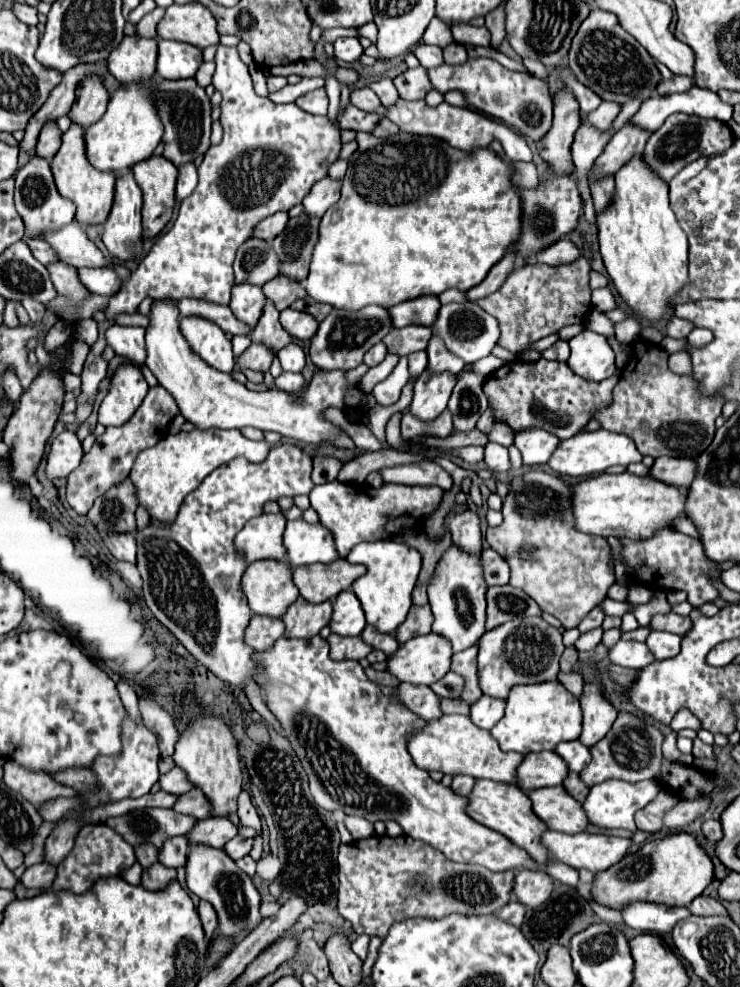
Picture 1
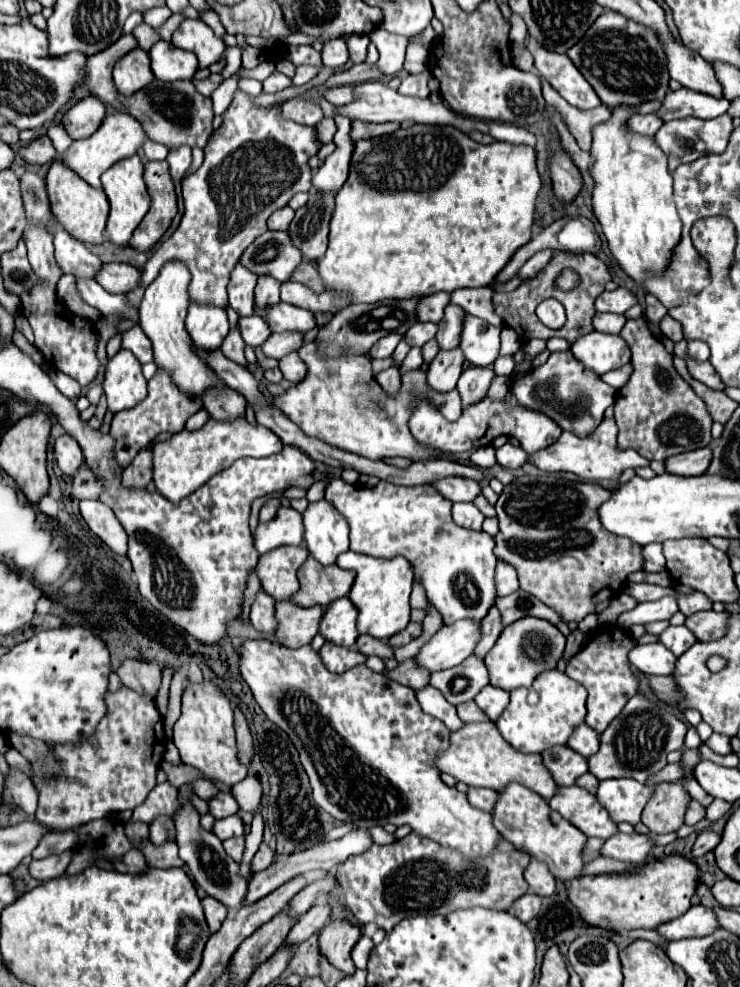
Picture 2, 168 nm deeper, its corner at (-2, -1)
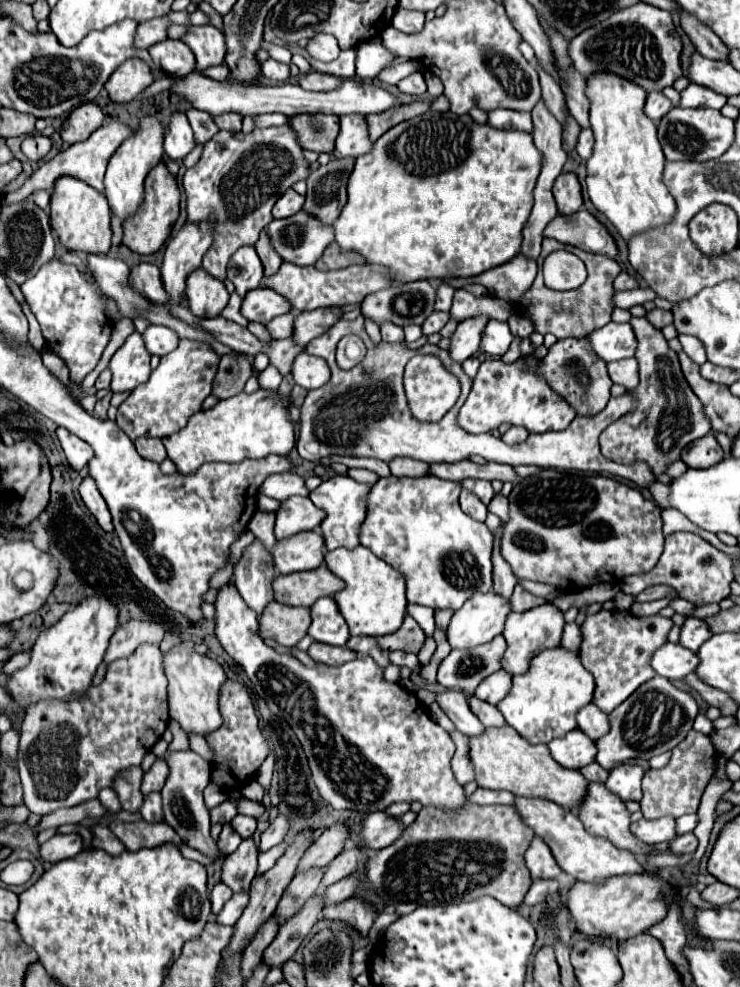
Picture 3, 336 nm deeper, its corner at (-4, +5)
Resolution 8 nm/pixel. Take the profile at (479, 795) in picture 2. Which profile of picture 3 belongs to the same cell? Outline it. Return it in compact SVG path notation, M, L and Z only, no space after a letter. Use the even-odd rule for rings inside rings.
M478 787L468 801L476 805L514 805L514 795L508 791L492 791L492 789L482 789Z

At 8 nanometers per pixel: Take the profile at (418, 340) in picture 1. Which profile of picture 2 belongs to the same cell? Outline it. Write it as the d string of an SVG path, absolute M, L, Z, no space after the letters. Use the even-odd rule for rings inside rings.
M416 323L412 325L412 329L408 329L408 333L404 335L404 339L408 341L410 347L422 347L426 341L430 341L438 331L436 323Z

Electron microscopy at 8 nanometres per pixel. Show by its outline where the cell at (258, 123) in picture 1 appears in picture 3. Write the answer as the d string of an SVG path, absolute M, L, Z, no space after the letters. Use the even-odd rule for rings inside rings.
M290 125L282 127L268 127L260 129L256 127L250 133L230 133L230 131L218 131L206 145L200 161L184 173L184 191L186 191L186 205L188 205L188 217L186 223L202 223L210 221L214 215L214 241L206 255L202 257L202 269L212 275L214 279L226 281L226 269L228 261L234 251L238 251L244 245L254 245L258 241L260 231L272 221L272 207L274 203L296 183L304 181L310 173L308 161L302 155L302 147L296 139L296 133Z

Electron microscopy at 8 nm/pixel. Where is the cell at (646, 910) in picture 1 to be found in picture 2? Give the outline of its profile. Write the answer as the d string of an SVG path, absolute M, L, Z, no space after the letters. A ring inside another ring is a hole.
M692 905L680 919L672 919L658 927L658 933L666 939L684 939L684 937L706 937L720 929L716 913L704 905Z

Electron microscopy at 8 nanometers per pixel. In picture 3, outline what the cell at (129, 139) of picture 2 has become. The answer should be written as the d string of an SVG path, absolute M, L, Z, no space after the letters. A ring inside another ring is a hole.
M112 121L108 125L102 125L100 129L96 129L86 141L80 141L80 143L74 143L70 145L66 151L60 151L56 157L52 157L50 161L46 161L38 171L34 171L34 175L14 193L8 193L6 195L6 201L22 201L26 199L28 195L32 195L34 191L38 189L46 189L46 191L52 191L54 187L54 179L58 175L70 175L70 177L76 177L88 185L92 185L94 189L98 191L104 191L104 185L102 185L102 177L104 177L104 169L106 169L106 163L108 159L112 157L112 153L118 149L118 145L128 139L128 135L132 135L132 129L122 123L122 121Z

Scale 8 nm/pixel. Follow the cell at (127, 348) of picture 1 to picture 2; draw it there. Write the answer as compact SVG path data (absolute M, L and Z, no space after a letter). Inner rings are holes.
M134 325L134 327L128 329L126 333L122 333L122 347L128 349L128 351L132 351L140 363L150 363L150 361L154 361L152 343L148 341L148 337L146 337L144 331L140 329L140 325Z

